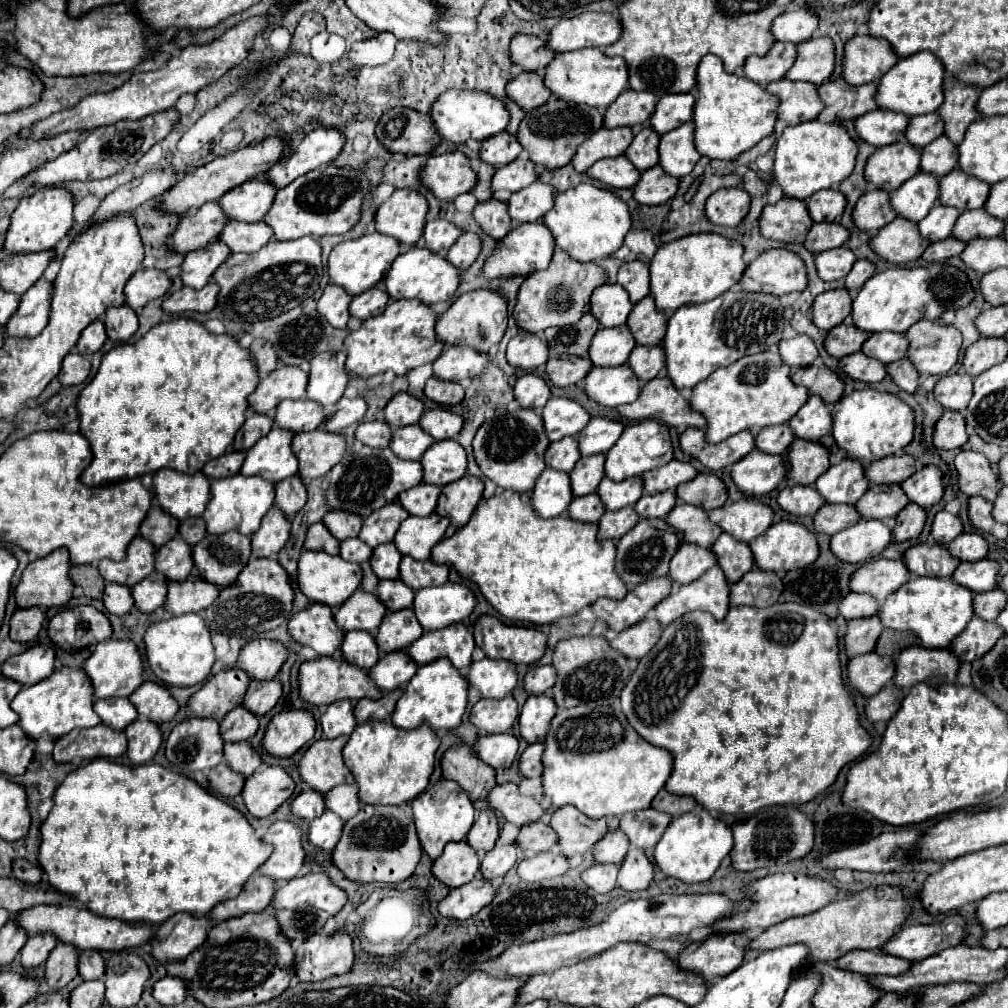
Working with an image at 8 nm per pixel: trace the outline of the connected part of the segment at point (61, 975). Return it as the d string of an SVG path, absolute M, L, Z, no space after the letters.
M59 941L47 959L47 983L53 989L61 989L67 983L71 983L79 973L77 959L77 949L73 945L63 945L63 941Z

